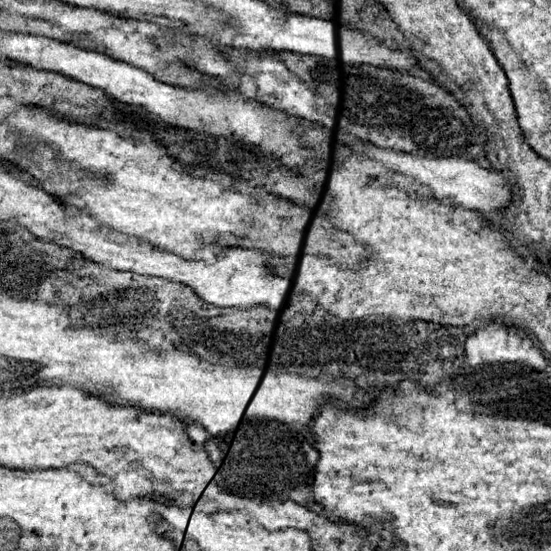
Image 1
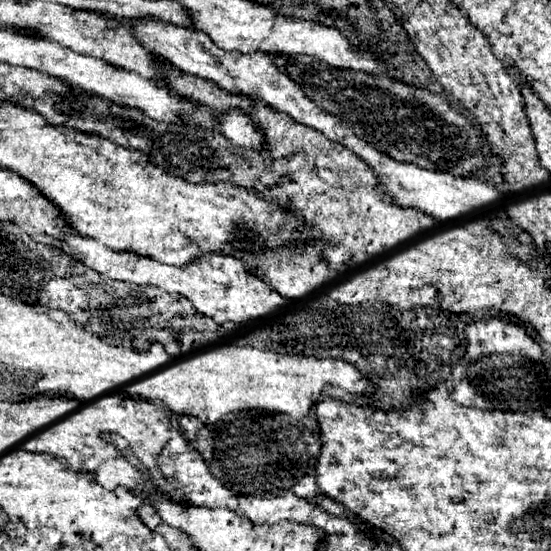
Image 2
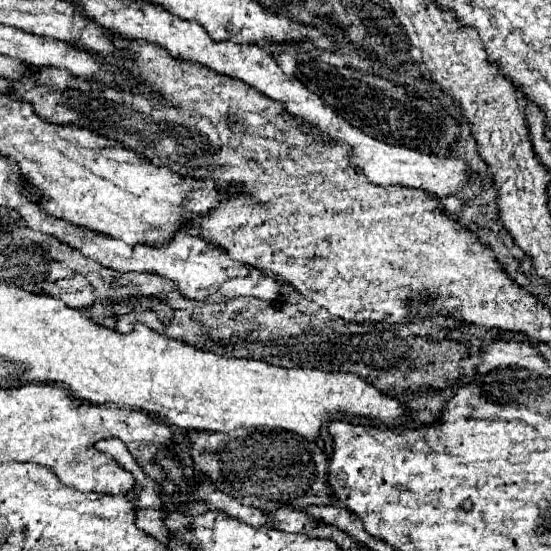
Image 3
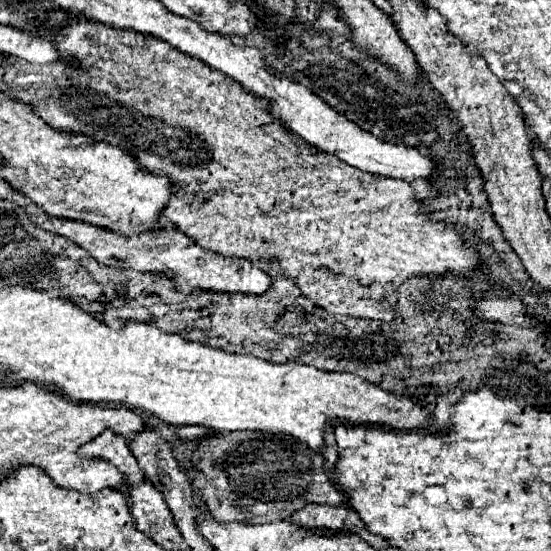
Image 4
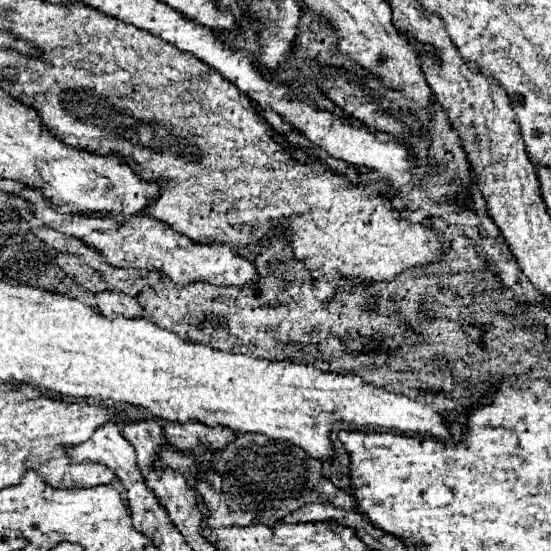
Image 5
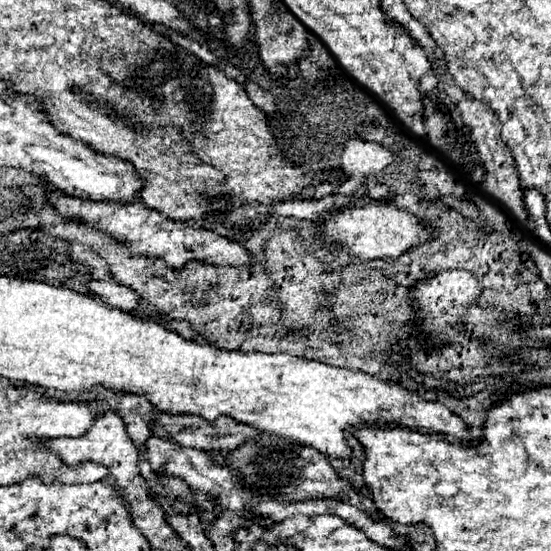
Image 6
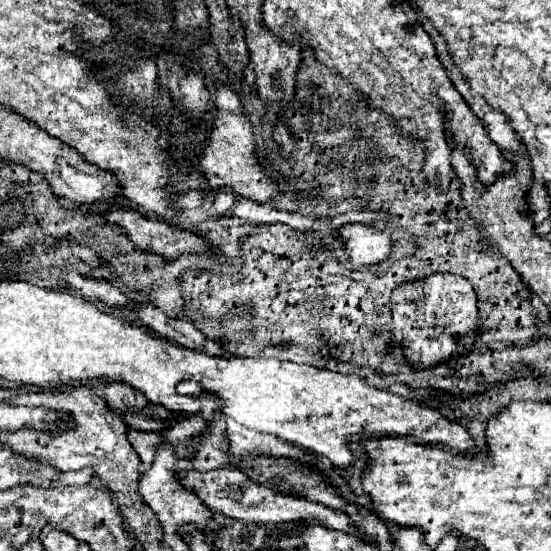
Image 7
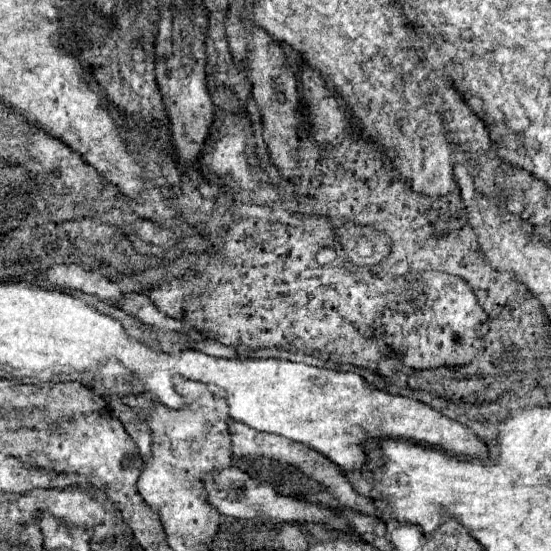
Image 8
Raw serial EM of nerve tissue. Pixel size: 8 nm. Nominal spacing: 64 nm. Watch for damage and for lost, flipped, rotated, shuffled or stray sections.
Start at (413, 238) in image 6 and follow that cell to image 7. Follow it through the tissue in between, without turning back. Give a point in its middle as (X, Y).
(366, 246)

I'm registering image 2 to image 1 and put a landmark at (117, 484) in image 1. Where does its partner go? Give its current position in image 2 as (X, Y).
(105, 472)

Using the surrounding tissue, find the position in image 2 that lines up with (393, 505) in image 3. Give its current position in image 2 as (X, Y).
(388, 496)

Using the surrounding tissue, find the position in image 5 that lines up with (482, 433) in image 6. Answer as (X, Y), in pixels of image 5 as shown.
(476, 439)

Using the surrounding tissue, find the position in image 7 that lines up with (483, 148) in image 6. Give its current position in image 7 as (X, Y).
(496, 135)

